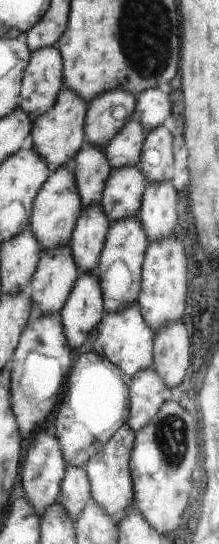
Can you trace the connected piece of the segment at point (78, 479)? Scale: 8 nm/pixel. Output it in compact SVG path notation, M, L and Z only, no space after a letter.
M84 466L67 467L61 492L58 503L66 508L71 520L77 523L87 503L93 498L90 492L90 479Z

